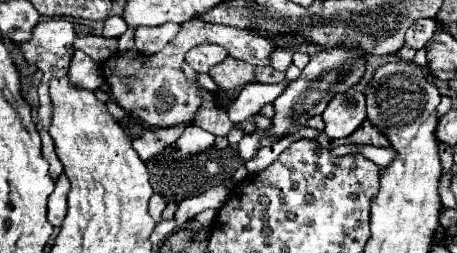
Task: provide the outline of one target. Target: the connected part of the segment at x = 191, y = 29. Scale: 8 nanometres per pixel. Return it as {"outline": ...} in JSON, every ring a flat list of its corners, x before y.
{"outline":[[190,20,180,26,178,40,170,40,162,52,154,56,140,54,136,60,124,56,112,56,104,62,104,74,112,88,112,96,132,118,140,120,146,126,170,128,192,122,198,108,202,106,202,94,196,84,190,84,182,72,184,54,206,40,216,40,218,44,218,24,208,24,204,20]]}

